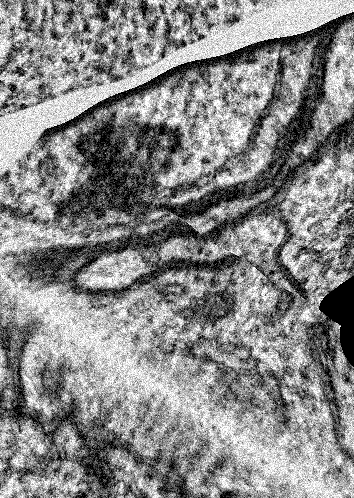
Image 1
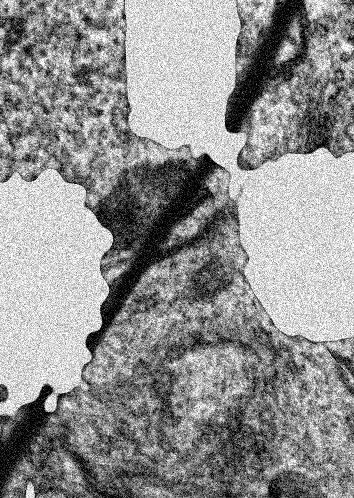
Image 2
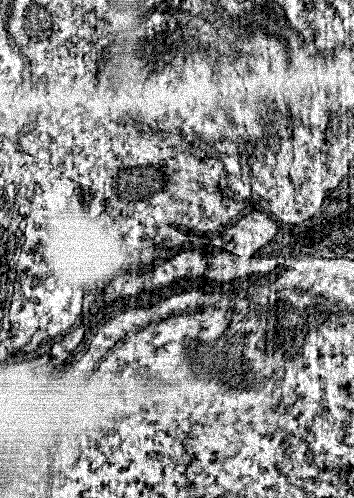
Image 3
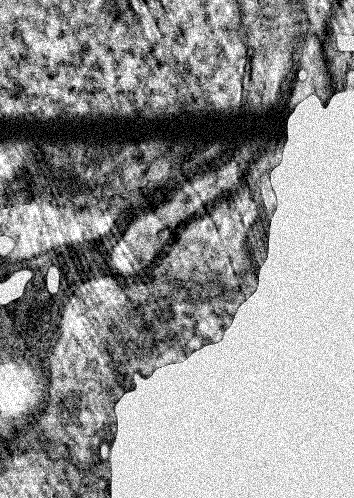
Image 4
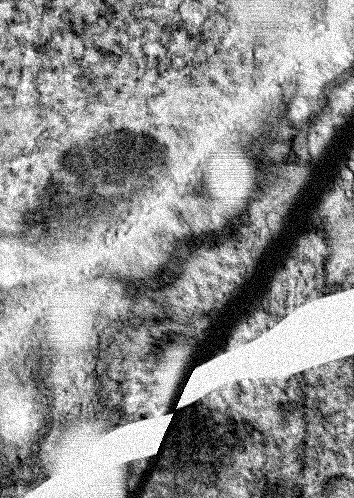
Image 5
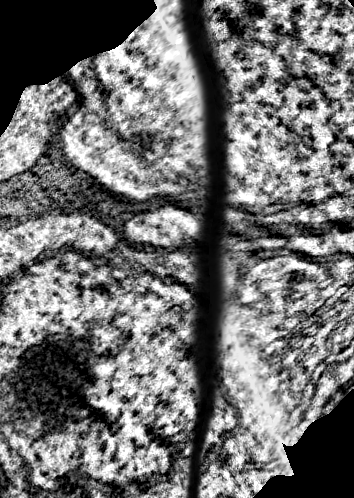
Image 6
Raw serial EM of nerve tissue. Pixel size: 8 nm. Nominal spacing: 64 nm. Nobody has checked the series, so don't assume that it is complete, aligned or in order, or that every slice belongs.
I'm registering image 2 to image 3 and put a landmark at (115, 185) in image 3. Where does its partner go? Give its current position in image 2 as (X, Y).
(233, 265)

